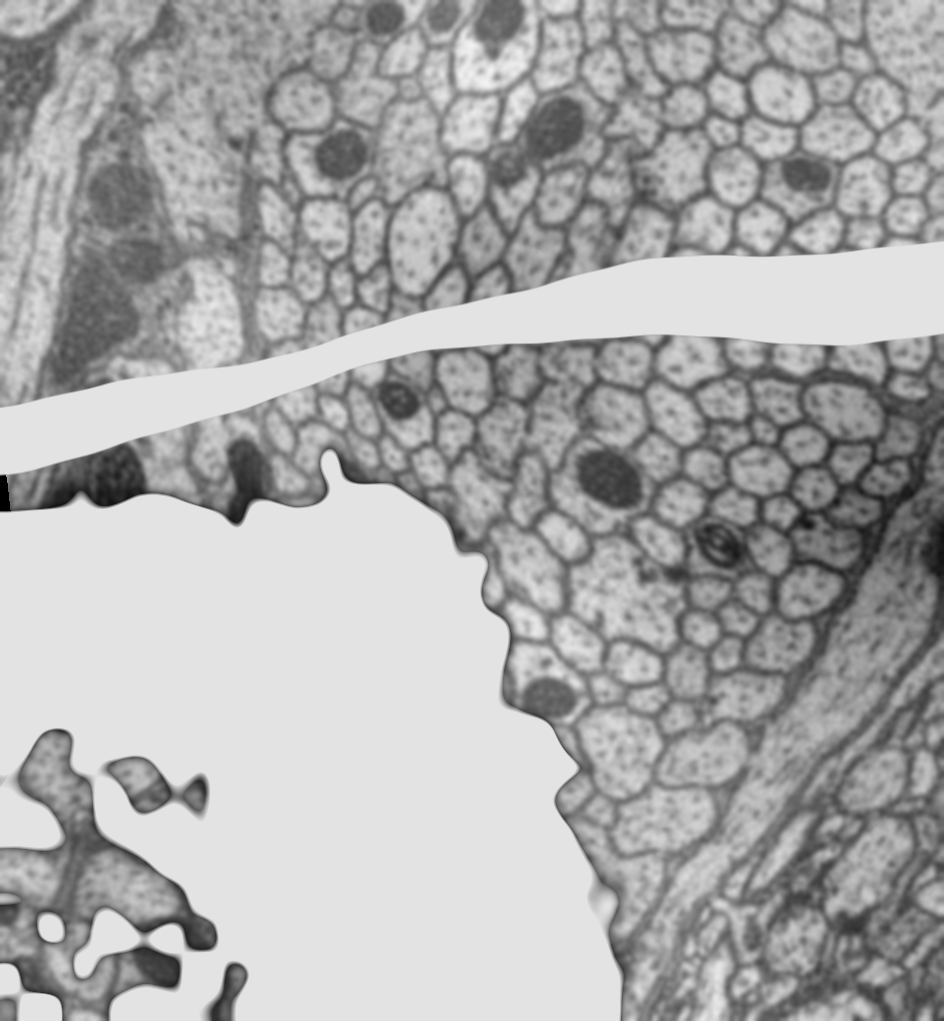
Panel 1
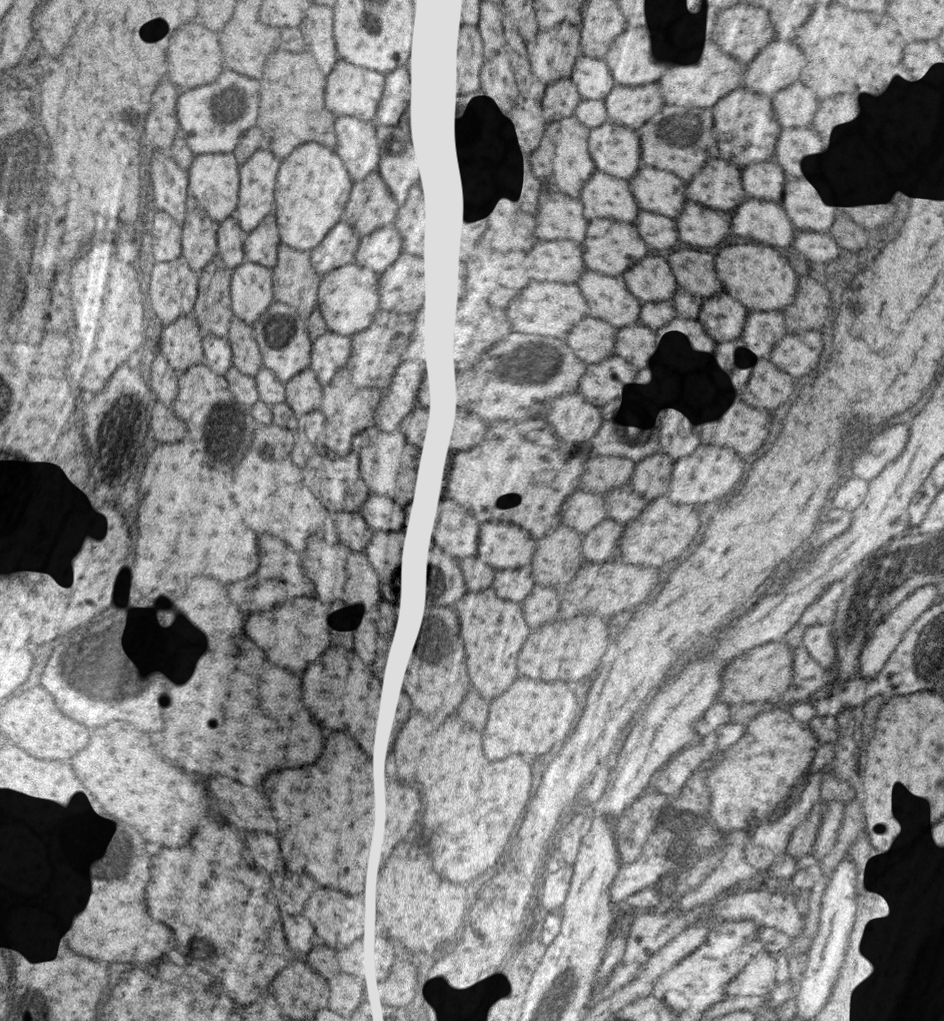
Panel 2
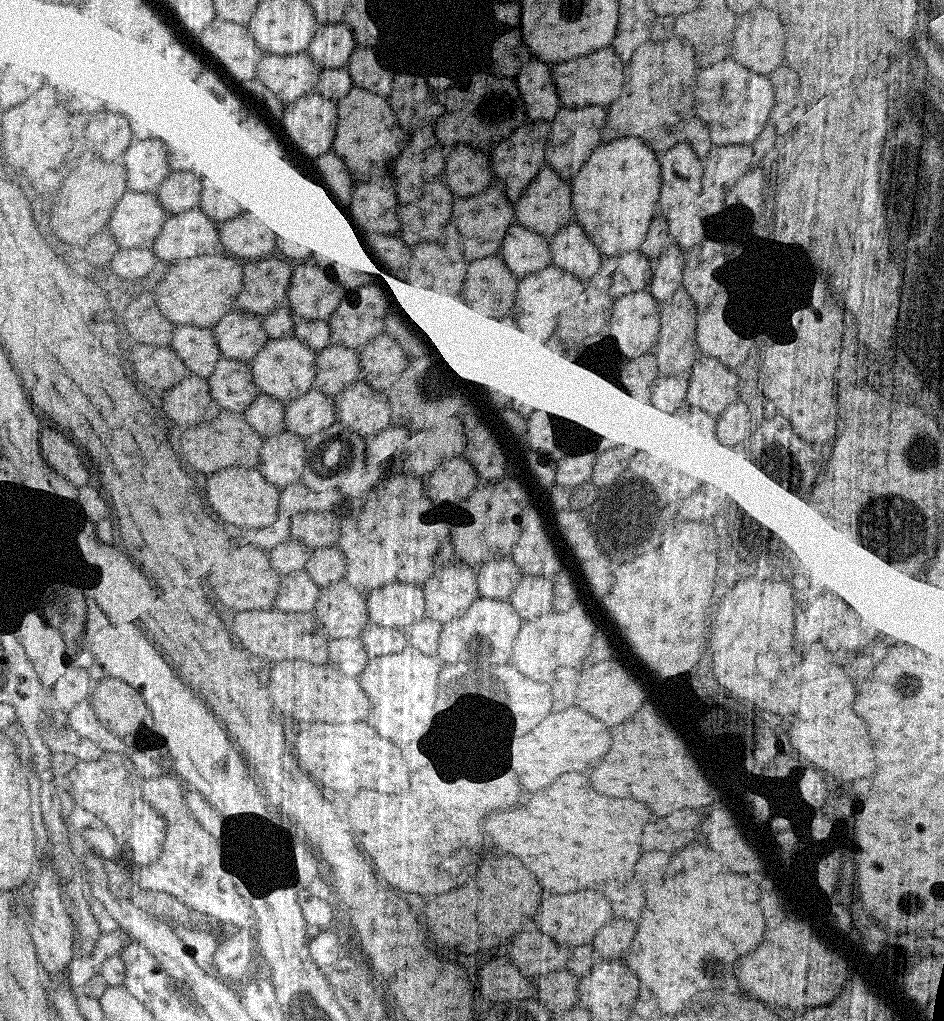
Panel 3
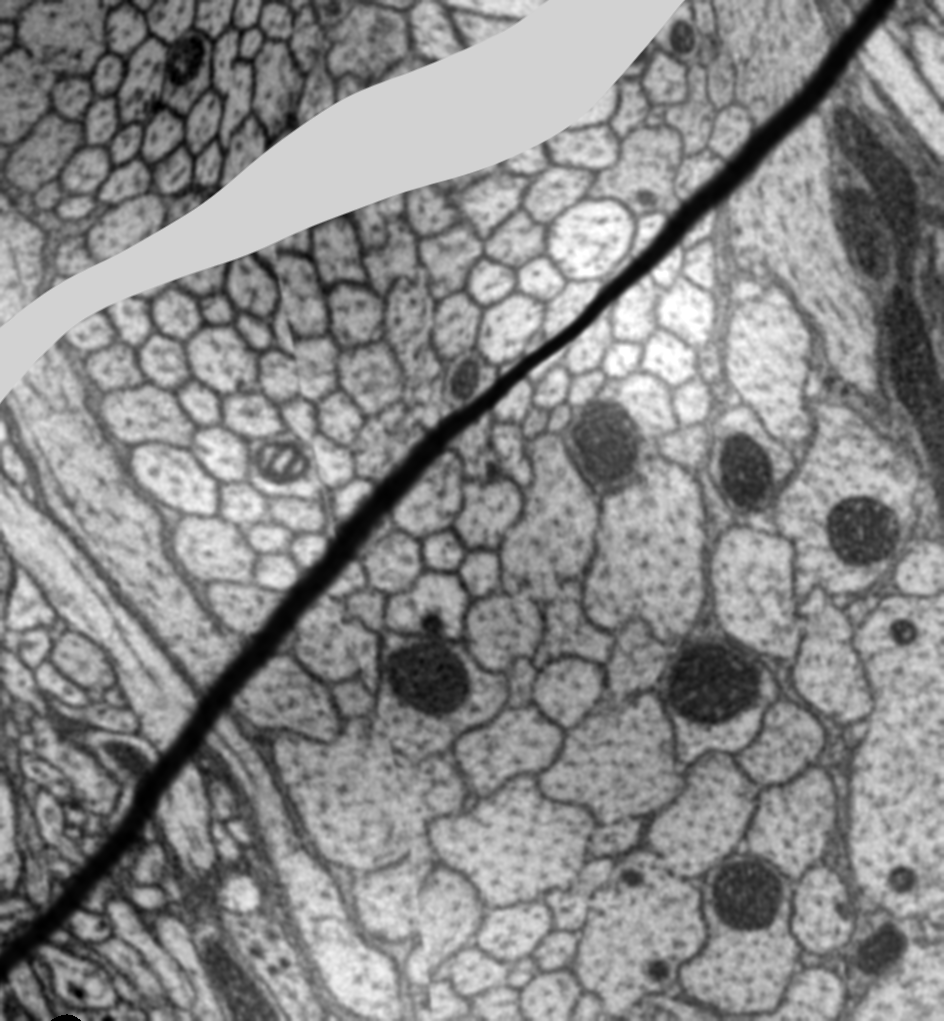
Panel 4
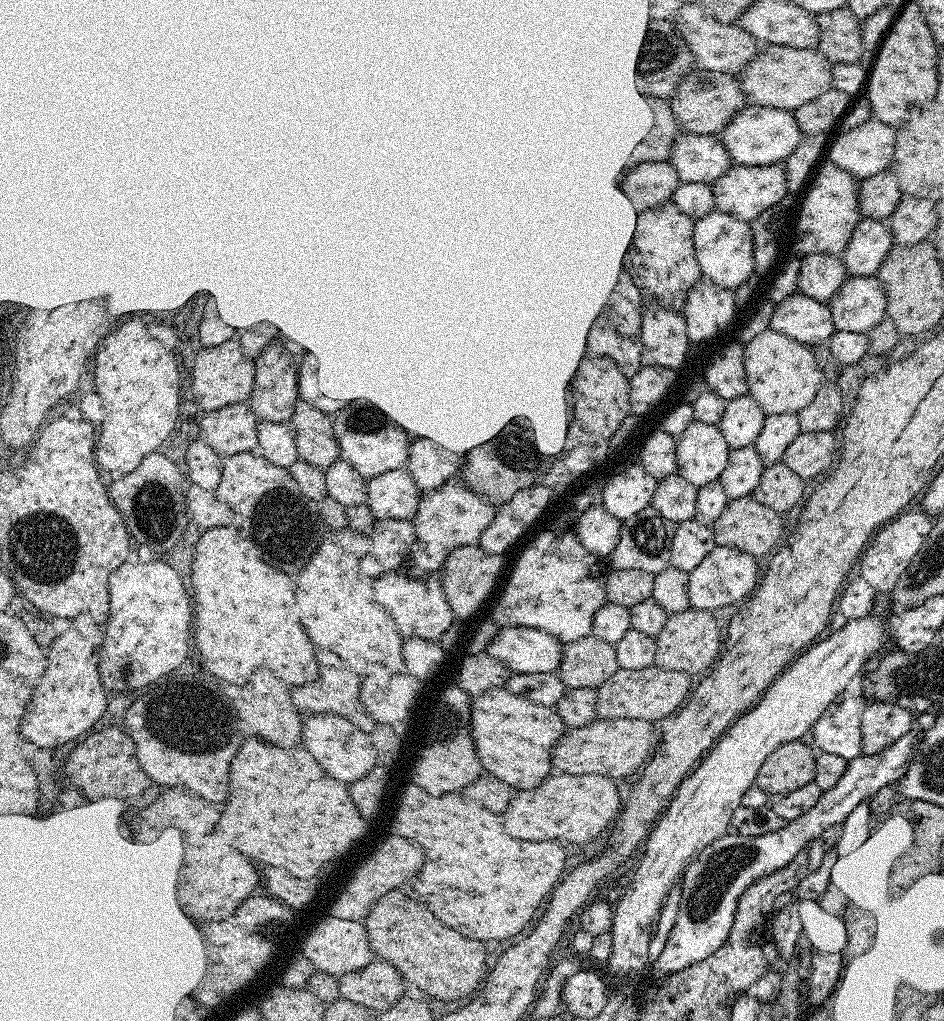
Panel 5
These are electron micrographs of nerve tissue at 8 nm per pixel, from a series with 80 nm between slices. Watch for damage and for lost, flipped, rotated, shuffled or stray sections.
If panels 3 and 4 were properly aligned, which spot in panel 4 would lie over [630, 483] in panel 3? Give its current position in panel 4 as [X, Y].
[609, 406]

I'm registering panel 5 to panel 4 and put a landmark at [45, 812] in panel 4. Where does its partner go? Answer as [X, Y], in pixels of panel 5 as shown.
[788, 934]

